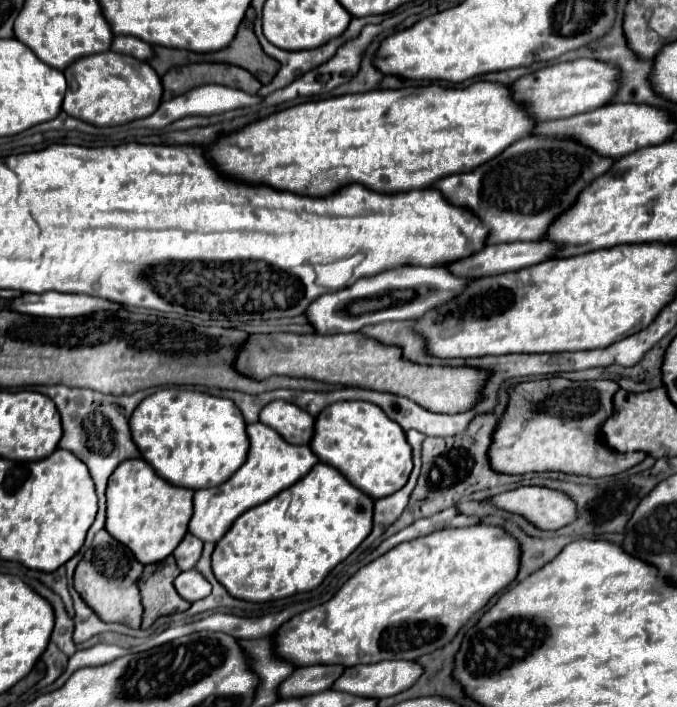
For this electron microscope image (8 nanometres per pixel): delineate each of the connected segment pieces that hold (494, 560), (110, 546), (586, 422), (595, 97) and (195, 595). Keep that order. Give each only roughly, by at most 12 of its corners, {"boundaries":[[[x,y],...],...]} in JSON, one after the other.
{"boundaries":[[[499,525],[443,529],[281,625],[279,657],[415,661],[515,581]],[[103,529],[75,589],[107,623],[139,629],[143,565]],[[615,381],[511,387],[489,449],[511,475],[607,477]],[[575,59],[511,89],[537,121],[607,105],[619,69]],[[197,569],[175,579],[175,589],[193,603],[211,593],[211,583]]]}

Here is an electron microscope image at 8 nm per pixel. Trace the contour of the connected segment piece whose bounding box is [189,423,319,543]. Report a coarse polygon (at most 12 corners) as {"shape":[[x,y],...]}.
{"shape":[[263,423],[223,485],[195,491],[189,531],[217,543],[241,513],[319,463]]}

